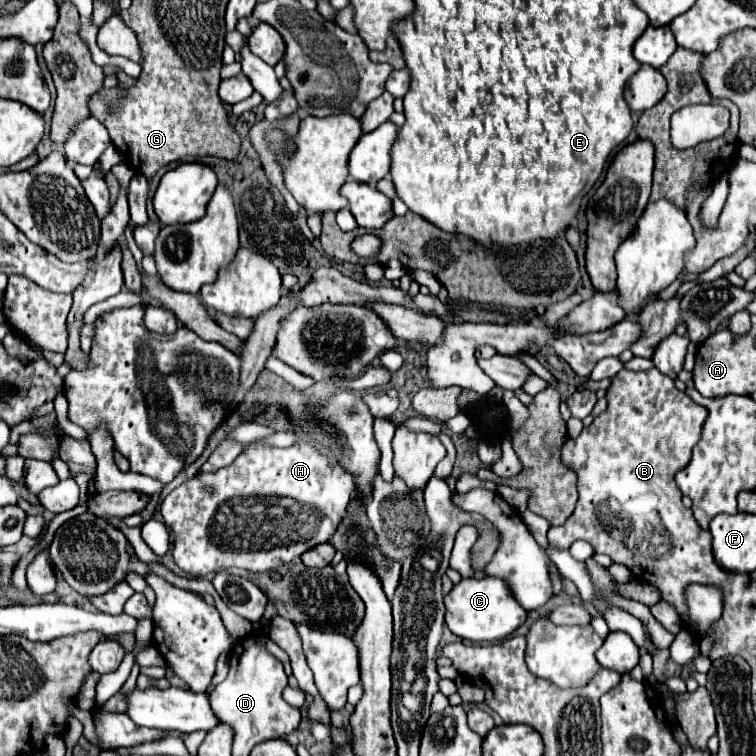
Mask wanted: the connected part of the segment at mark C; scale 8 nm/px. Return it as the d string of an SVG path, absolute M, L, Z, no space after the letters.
M484 576L480 580L476 578L462 578L446 596L444 596L444 604L446 604L446 626L460 638L464 640L472 640L472 642L492 642L492 640L504 640L508 638L520 624L524 624L526 620L526 610L518 604L518 600L514 598L510 586L500 578L500 576Z

